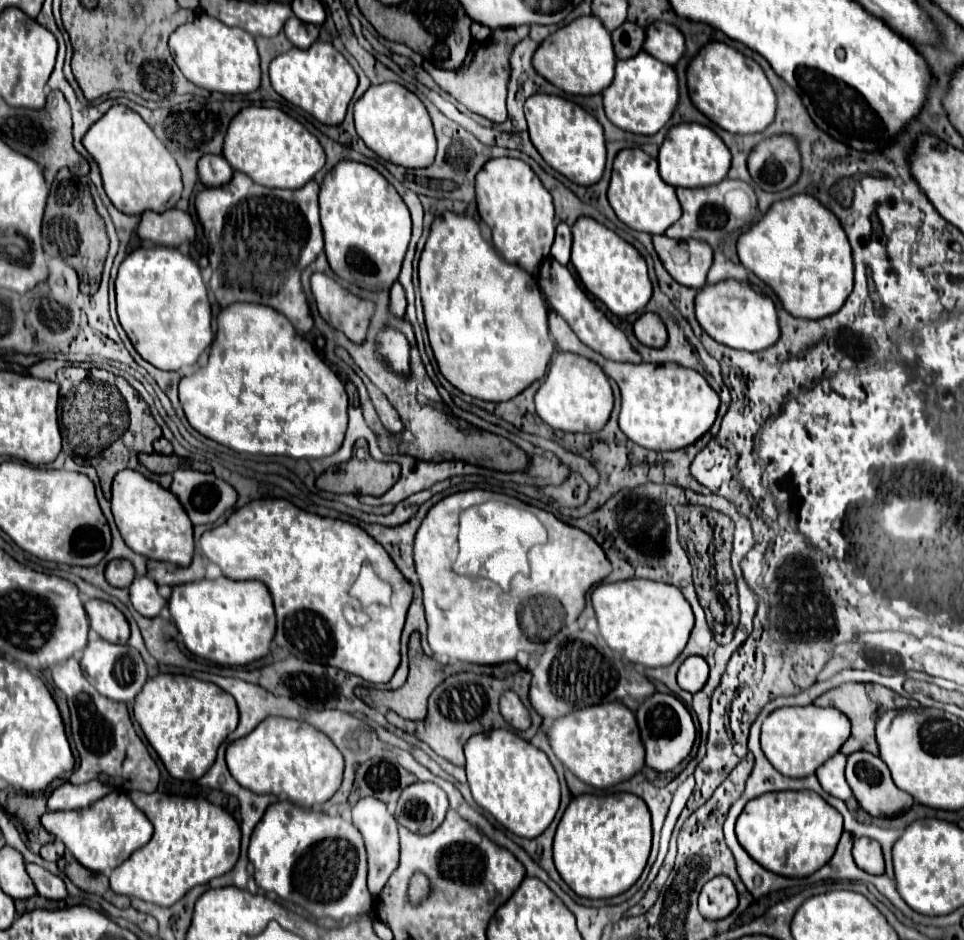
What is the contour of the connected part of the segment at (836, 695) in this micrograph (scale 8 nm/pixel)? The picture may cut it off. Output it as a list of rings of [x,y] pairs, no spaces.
[[[846,683],[846,685],[834,687],[824,695],[830,701],[830,705],[840,709],[844,715],[848,715],[852,723],[852,735],[848,737],[848,741],[840,751],[844,755],[850,755],[854,751],[878,753],[876,733],[872,729],[878,721],[878,709],[870,699],[870,685]]]

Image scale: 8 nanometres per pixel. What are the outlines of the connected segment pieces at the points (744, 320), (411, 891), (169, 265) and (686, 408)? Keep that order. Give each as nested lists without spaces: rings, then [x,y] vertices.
[[[720,281],[716,285],[702,287],[696,295],[696,319],[714,341],[732,349],[764,351],[766,347],[772,347],[780,335],[778,315],[772,299],[756,293],[744,281]]]
[[[414,873],[412,881],[408,885],[408,901],[420,905],[420,901],[424,901],[428,897],[428,893],[432,891],[432,887],[428,885],[428,877],[424,873]]]
[[[150,247],[132,251],[116,277],[116,303],[120,323],[134,349],[162,371],[194,365],[212,343],[212,309],[200,267],[177,248]]]
[[[588,349],[588,359],[596,361],[608,377],[612,377],[622,393],[620,429],[640,447],[654,451],[674,451],[692,445],[716,421],[720,397],[708,381],[694,369],[678,363],[618,363]]]

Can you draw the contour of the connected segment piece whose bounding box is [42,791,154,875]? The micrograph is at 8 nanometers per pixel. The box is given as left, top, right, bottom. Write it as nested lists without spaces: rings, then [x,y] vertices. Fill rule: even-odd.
[[[110,791],[84,809],[48,811],[42,815],[42,825],[48,833],[58,837],[86,869],[106,875],[126,861],[136,849],[144,847],[154,831],[148,817],[130,801],[124,791]]]

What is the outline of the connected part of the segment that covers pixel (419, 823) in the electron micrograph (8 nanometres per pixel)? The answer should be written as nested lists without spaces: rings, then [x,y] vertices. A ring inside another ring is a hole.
[[[418,781],[402,791],[394,817],[412,833],[428,833],[444,821],[446,811],[446,793],[436,783]]]

